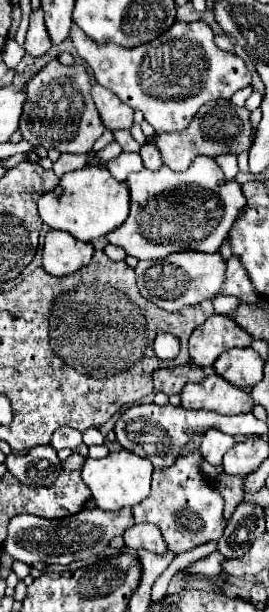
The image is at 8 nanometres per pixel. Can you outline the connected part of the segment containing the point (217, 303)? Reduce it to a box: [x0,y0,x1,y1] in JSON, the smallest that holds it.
[212,295,240,315]

